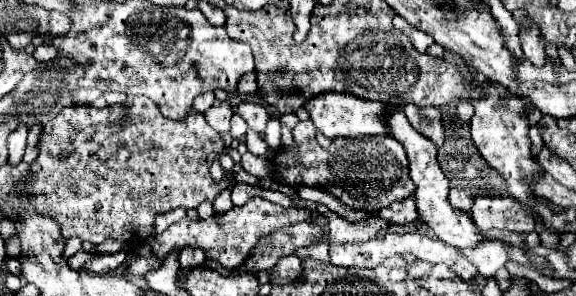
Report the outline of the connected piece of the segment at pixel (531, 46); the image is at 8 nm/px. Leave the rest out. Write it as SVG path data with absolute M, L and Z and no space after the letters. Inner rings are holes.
M531 20L521 22L521 46L523 46L523 52L525 52L527 60L531 60L533 64L543 64L543 60L547 60L545 42L543 42L541 32L537 30L537 26L533 26L533 30L525 30L529 24L531 24Z

